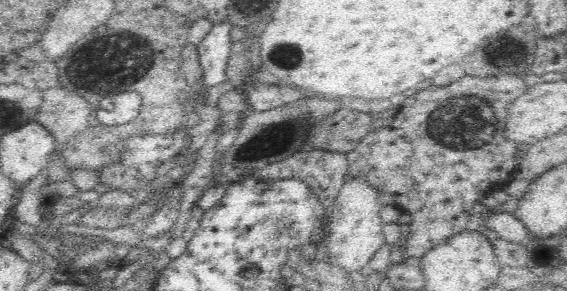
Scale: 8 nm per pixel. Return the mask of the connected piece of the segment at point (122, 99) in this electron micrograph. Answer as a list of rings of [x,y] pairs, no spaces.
[[[128,91],[102,99],[95,116],[98,123],[115,126],[136,119],[141,106],[141,94]]]

